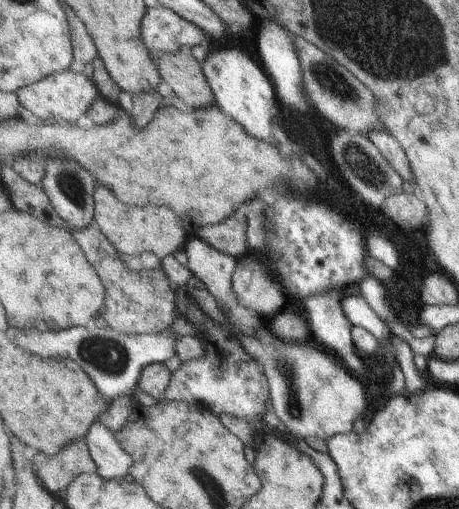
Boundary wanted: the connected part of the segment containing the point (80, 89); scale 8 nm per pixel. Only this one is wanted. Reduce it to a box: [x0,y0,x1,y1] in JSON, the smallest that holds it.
[18,70,102,124]

